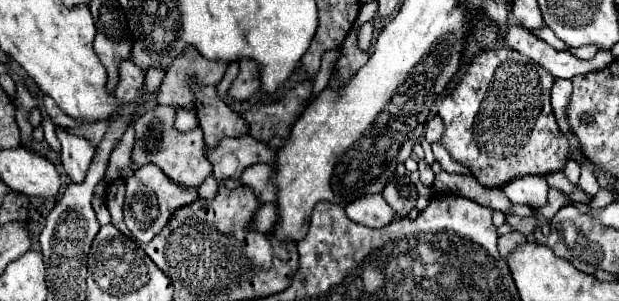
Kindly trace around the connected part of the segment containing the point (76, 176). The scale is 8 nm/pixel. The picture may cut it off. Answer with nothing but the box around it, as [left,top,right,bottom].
[56,127,96,183]

